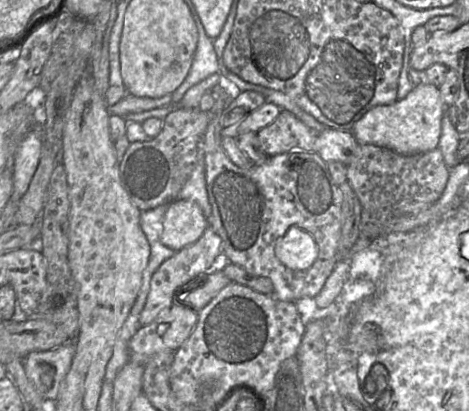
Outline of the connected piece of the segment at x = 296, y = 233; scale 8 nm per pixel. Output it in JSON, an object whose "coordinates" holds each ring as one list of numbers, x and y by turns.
{"coordinates":[[291,227,277,242,275,252,285,266,295,271,303,271,314,264,319,248,309,232,299,227]]}

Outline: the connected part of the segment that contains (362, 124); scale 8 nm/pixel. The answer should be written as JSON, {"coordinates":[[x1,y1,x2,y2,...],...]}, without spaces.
{"coordinates":[[424,81,405,98,367,111,354,124,352,133,358,143,377,145,402,155,424,153,438,147,444,111,439,88]]}

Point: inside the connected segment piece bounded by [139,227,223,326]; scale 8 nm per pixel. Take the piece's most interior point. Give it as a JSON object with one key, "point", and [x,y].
{"point":[198,260]}

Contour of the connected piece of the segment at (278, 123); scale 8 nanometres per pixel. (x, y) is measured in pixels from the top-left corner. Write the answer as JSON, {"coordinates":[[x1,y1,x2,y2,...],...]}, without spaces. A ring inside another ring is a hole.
{"coordinates":[[282,110,270,125,257,132,260,146,269,157,294,150,315,151,317,135,287,110]]}

